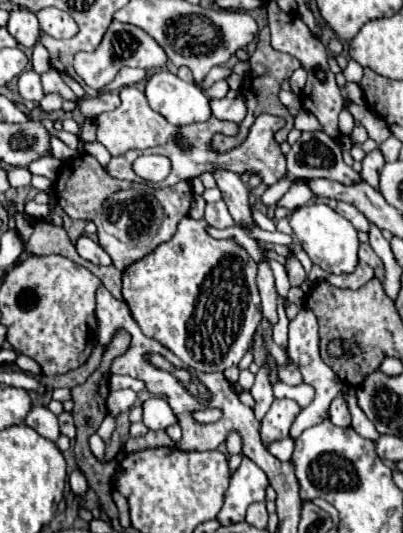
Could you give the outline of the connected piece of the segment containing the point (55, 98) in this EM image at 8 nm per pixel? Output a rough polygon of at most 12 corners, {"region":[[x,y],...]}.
{"region":[[47,94],[39,106],[45,112],[57,110],[63,98],[55,94]]}

